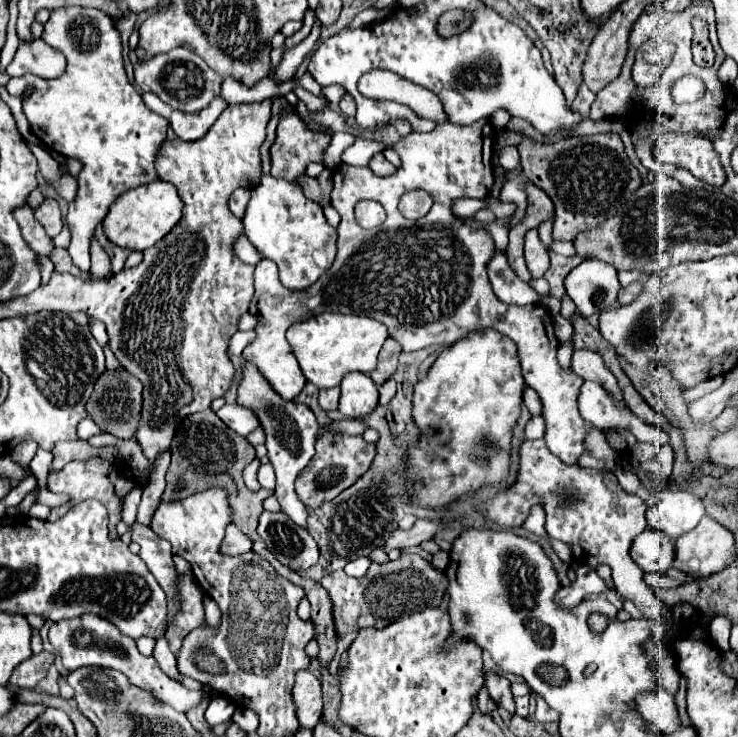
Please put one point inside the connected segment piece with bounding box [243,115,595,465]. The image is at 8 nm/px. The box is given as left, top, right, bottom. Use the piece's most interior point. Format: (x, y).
(427, 283)

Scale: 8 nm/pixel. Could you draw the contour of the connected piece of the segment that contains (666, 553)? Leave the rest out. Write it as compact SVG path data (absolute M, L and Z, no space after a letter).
M645 529L635 537L631 557L645 573L665 573L675 557L673 539L655 529Z

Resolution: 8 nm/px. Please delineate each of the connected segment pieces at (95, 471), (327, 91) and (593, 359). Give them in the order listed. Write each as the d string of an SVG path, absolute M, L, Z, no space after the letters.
M91 459L91 461L71 461L63 467L63 471L55 471L49 475L49 489L53 493L63 493L70 497L69 502L61 506L61 509L51 509L48 521L56 521L64 516L67 511L83 501L83 499L97 499L99 503L105 505L105 509L109 511L109 525L111 525L111 537L117 537L115 525L119 523L119 511L123 507L123 497L129 493L129 489L133 487L133 481L127 481L125 477L125 467L121 469L119 463L111 463L111 461L103 461L103 459Z
M333 84L323 87L323 93L328 102L330 102L331 104L338 104L341 100L341 97L345 95L346 91L340 85Z
M575 349L573 357L571 357L571 369L577 375L581 375L583 379L601 381L601 385L605 385L605 389L609 389L617 399L621 399L621 389L617 385L617 379L605 367L603 357L599 353L589 351L589 349Z

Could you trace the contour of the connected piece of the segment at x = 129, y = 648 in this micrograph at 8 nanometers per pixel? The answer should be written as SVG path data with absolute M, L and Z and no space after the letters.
M85 615L85 617L75 617L75 619L65 619L59 621L51 627L49 631L49 641L55 647L55 653L61 655L63 667L73 671L79 669L83 665L97 665L97 667L109 667L115 671L121 671L125 677L129 677L129 681L149 693L153 693L155 699L171 705L173 709L187 713L189 709L197 707L203 701L203 691L189 691L183 685L179 685L177 681L169 679L155 663L153 657L143 657L135 645L133 639L125 637L119 633L119 629L101 619L101 617L93 617L93 615Z

